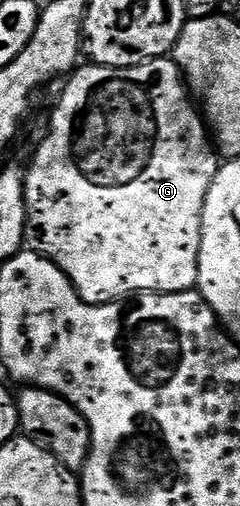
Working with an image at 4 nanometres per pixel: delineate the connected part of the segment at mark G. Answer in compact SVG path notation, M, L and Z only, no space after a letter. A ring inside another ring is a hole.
M155 57L152 61L144 61L129 69L111 69L105 65L84 63L64 83L64 90L61 91L60 98L56 101L56 110L52 113L52 126L37 149L32 166L27 166L24 178L24 202L28 212L24 245L27 252L50 259L68 276L80 298L91 305L109 305L112 301L128 299L142 293L193 292L200 283L198 267L202 243L202 211L206 195L214 183L222 161L214 148L213 138L201 110L194 104L186 88L180 68L176 66L175 60L168 57Z

